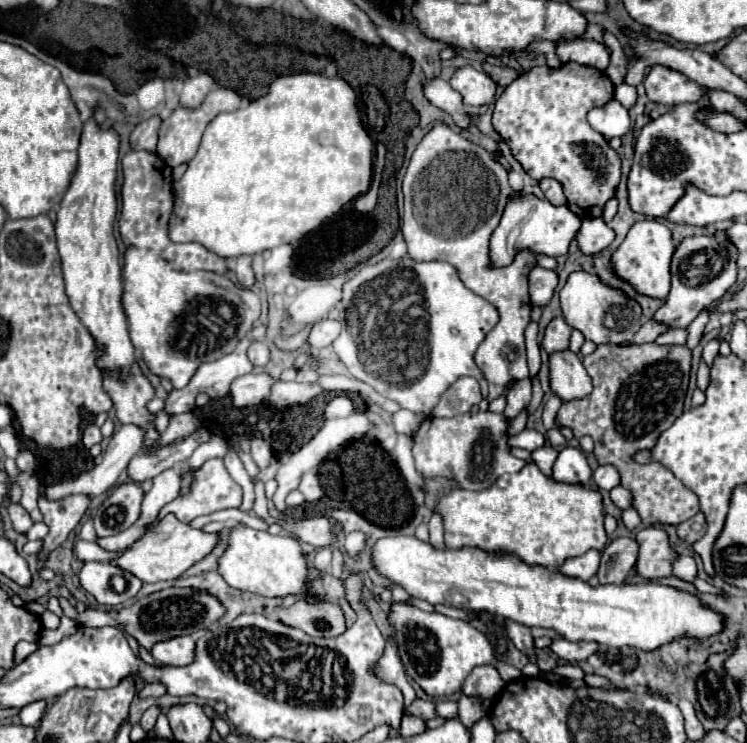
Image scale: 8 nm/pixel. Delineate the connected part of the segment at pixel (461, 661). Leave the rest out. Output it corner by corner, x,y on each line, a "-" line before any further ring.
393,603
389,623
397,639
399,655
405,663
407,675
429,697
451,697
461,689
463,681
475,667
495,663
489,639
481,631
471,627
467,621
451,619
441,613
425,613
403,603

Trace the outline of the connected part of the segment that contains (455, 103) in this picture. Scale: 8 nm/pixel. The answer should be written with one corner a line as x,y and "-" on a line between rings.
439,77
423,79
421,87
423,87
423,95
429,99
431,105
447,111
459,129
469,129
471,115
465,111
461,95
453,91
445,79
439,79

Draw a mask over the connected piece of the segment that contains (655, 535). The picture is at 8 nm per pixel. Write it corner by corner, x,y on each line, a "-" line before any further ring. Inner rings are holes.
661,527
641,529
635,541
639,543
637,573
643,579
657,579
673,573
671,561
677,557
677,553
671,549
667,533

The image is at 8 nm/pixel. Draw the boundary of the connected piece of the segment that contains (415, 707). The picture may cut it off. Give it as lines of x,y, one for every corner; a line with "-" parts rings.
415,699
411,705
403,707
403,715
417,715
425,721
435,717
435,705
433,701
423,701
423,699

